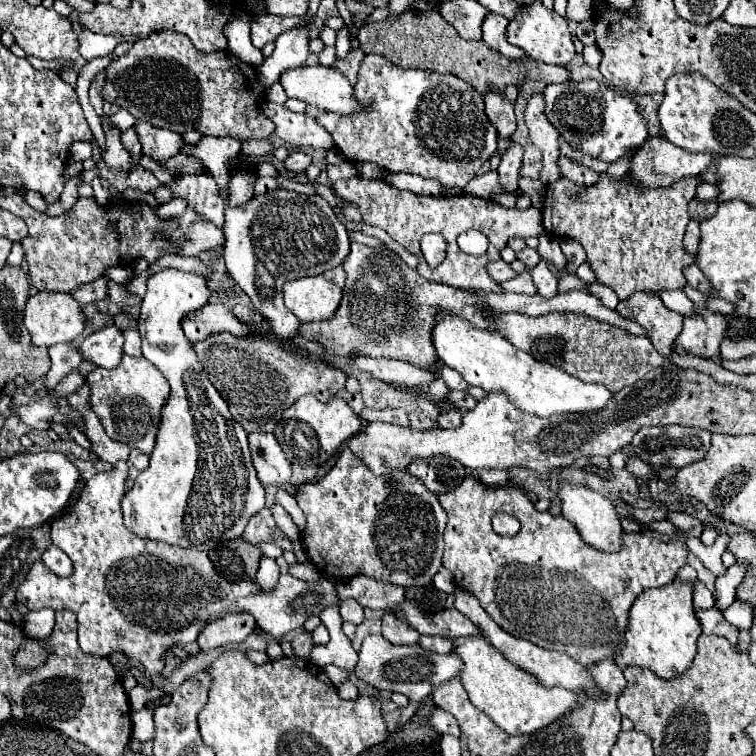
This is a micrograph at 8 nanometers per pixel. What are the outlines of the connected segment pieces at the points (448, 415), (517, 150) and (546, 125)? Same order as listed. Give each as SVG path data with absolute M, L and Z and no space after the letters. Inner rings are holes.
M443 411L439 417L437 417L437 425L441 427L441 429L455 429L455 427L459 427L459 423L461 423L461 415L457 413L457 411Z
M511 143L509 149L503 153L503 159L501 159L497 173L499 173L499 183L507 193L517 191L521 159L523 159L523 147L519 143Z
M531 95L527 97L527 107L525 107L525 125L529 127L529 137L531 141L543 151L543 169L539 181L545 185L551 185L557 181L559 167L557 167L557 157L559 157L559 131L551 127L551 123L543 115L543 95Z

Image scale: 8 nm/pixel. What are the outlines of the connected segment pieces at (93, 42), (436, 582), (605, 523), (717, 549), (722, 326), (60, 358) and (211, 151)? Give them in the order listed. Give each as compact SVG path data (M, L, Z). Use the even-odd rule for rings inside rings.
M73 11L73 15L71 15L69 19L71 19L71 23L73 23L75 33L79 35L79 43L81 43L79 53L81 53L81 57L87 59L87 61L89 61L89 59L95 59L95 57L105 57L105 55L109 55L109 53L117 47L119 41L135 43L141 40L139 36L134 35L123 37L123 39L117 39L117 37L113 37L113 35L93 35L93 33L85 31L85 29L79 25L77 11Z
M443 566L434 576L432 584L437 590L446 594L453 594L457 588L450 571Z
M559 483L559 499L563 505L563 517L575 525L575 529L579 531L581 539L587 545L591 545L593 549L599 549L599 551L619 551L621 549L621 545L623 545L621 521L615 515L613 503L605 495L593 491L585 485Z
M719 535L715 539L715 543L709 545L709 547L703 545L699 539L691 539L691 537L687 537L685 541L687 541L689 551L693 551L703 561L703 565L707 569L711 569L715 575L719 575L719 559L717 559L717 555L723 555L725 545L729 543L729 535Z
M685 285L683 293L695 303L697 315L683 321L683 331L677 337L675 347L681 347L683 351L687 351L695 357L701 357L701 359L717 361L721 339L727 333L727 319L725 319L725 315L707 311L703 307L707 297L701 291L693 289L691 285Z
M61 343L61 345L49 347L49 357L51 357L51 369L45 377L45 391L51 391L51 387L57 387L57 383L69 371L77 369L79 363L83 361L79 349L73 347L71 343Z
M203 137L199 143L189 145L185 143L181 147L183 155L191 155L203 161L203 165L213 173L215 181L225 187L227 185L227 171L225 163L238 155L243 141L239 139L229 139L229 137Z

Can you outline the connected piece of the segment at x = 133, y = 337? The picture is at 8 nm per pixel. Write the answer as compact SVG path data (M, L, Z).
M125 329L125 331L123 331L123 337L125 337L123 351L125 351L127 355L139 357L139 355L141 355L141 337L139 337L139 331L135 331L135 329Z

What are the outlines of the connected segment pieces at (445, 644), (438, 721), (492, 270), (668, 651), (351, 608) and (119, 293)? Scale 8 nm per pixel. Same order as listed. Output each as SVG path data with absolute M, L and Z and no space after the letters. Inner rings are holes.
M421 637L419 645L425 647L427 651L433 651L433 653L439 653L439 655L447 655L447 653L453 651L451 639L445 639L445 637Z
M437 709L433 715L431 715L431 725L439 731L439 733L449 733L453 737L459 737L459 725L455 721L455 717L451 717L447 711L443 709Z
M493 261L489 267L487 267L487 271L489 271L489 275L497 281L497 283L503 283L503 281L507 281L507 279L511 279L515 273L511 271L511 267L505 263L505 261Z
M673 581L661 589L643 591L631 611L629 611L629 627L621 649L615 655L615 663L625 667L647 667L661 679L673 679L691 667L691 661L697 653L697 637L701 635L701 627L697 623L693 611L693 583Z
M345 599L345 601L341 601L341 617L355 623L355 625L361 625L363 607L355 599Z
M111 280L108 281L108 297L120 309L130 306L140 306L143 298L140 296L131 295L126 287L119 285Z

